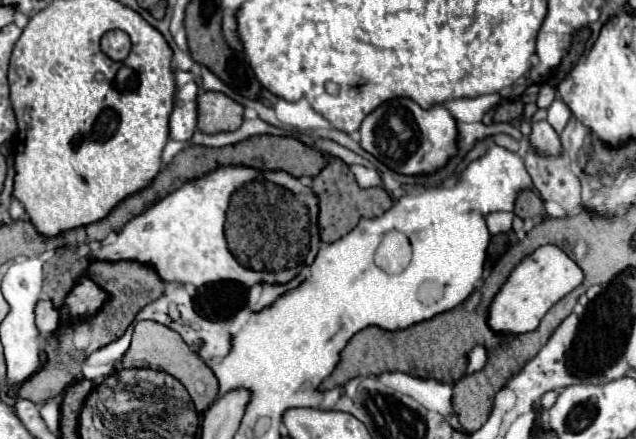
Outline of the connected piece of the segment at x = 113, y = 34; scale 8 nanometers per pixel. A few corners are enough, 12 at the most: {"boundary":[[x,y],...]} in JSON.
{"boundary":[[109,31],[101,47],[113,61],[123,61],[131,41],[123,31]]}

